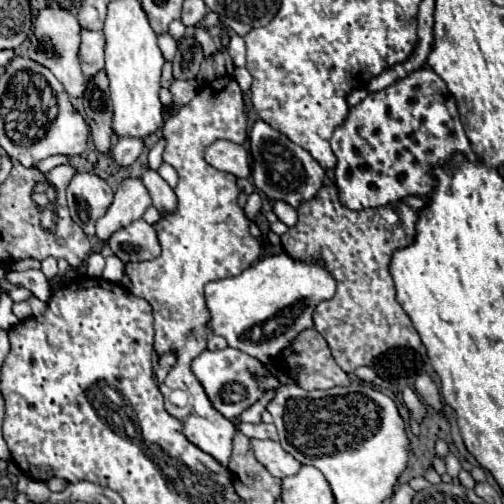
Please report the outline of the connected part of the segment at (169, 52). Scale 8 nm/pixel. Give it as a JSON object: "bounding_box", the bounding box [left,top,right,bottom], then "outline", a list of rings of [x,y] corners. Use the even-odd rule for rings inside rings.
{"bounding_box":[158,33,176,61],"outline":[[[166,33],[166,35],[158,35],[158,45],[160,45],[160,51],[164,53],[164,57],[168,59],[168,61],[172,61],[172,57],[174,57],[174,53],[176,53],[176,39],[170,35],[170,33]]]}

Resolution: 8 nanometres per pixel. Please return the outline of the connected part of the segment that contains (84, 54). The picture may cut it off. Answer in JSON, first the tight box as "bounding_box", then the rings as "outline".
{"bounding_box":[78,31,104,77],"outline":[[[82,31],[78,59],[82,59],[82,73],[86,77],[96,75],[104,69],[104,35],[102,31]]]}

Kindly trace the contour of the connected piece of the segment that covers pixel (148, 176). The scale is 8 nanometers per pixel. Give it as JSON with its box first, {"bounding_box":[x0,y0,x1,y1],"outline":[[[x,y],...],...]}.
{"bounding_box":[142,169,178,215],"outline":[[[148,169],[142,175],[142,181],[144,181],[144,185],[146,185],[146,189],[148,189],[150,197],[152,197],[152,205],[158,211],[170,215],[170,211],[174,211],[174,207],[178,203],[176,193],[172,191],[172,187],[156,171],[152,171],[152,169]]]}

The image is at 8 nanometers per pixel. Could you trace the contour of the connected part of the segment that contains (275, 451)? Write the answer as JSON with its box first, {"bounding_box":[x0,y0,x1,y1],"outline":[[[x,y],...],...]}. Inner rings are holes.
{"bounding_box":[250,439,302,477],"outline":[[[252,439],[250,441],[252,451],[256,453],[258,461],[274,475],[274,477],[290,477],[296,475],[302,467],[302,463],[298,463],[288,451],[282,449],[280,443],[276,441],[260,441],[260,439]]]}

